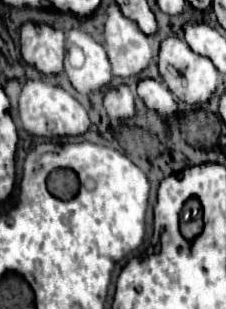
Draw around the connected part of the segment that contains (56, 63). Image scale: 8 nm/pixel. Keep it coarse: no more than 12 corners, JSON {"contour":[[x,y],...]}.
{"contour":[[21,26],[21,56],[53,76],[63,72],[65,34]]}

